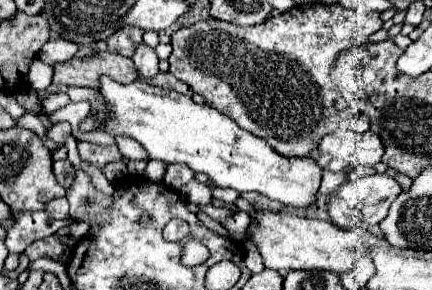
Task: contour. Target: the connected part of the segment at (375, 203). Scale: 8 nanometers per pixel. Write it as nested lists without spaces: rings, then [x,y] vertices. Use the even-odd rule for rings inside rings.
[[[373,174],[343,184],[339,194],[347,206],[361,214],[365,224],[379,224],[387,216],[387,210],[399,192],[401,186],[391,176]]]

